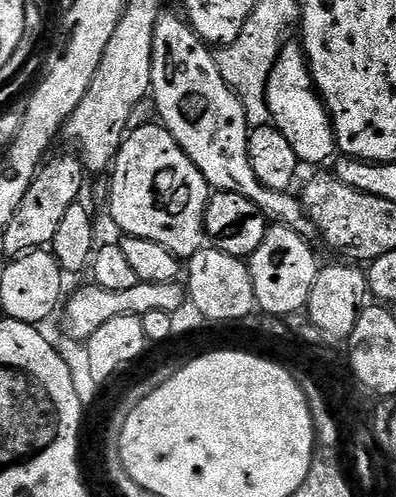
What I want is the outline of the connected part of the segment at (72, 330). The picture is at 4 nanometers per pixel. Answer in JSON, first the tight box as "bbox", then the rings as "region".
{"bbox":[62,282,185,342],"region":[[[93,282],[88,283],[88,288],[83,288],[71,301],[66,301],[62,309],[63,320],[67,323],[67,332],[73,339],[85,342],[93,334],[97,334],[97,329],[105,326],[112,318],[122,316],[138,316],[153,314],[153,310],[161,310],[172,314],[178,313],[177,310],[185,304],[185,288],[182,283],[176,282],[145,282],[132,286],[129,290],[111,291],[98,288]]]}

